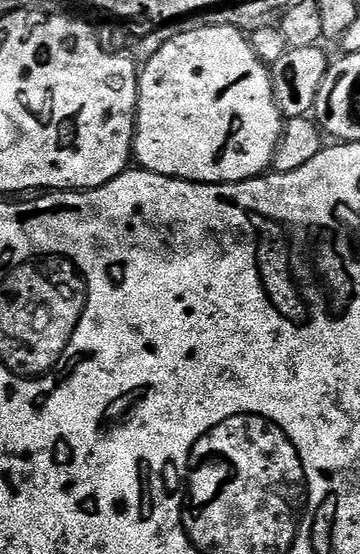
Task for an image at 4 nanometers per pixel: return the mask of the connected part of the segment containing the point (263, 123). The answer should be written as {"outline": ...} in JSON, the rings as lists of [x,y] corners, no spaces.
{"outline":[[[207,24],[201,28],[185,27],[177,36],[170,38],[170,42],[163,44],[149,60],[143,61],[139,78],[140,97],[136,107],[136,137],[128,147],[130,164],[135,171],[147,172],[149,176],[181,180],[187,184],[211,184],[213,186],[234,184],[238,180],[255,177],[263,169],[260,167],[269,163],[273,151],[280,145],[280,135],[284,132],[285,117],[281,116],[280,107],[276,105],[272,73],[269,65],[264,64],[262,58],[258,58],[258,54],[254,54],[251,39],[239,28],[214,26],[213,24]]]}

